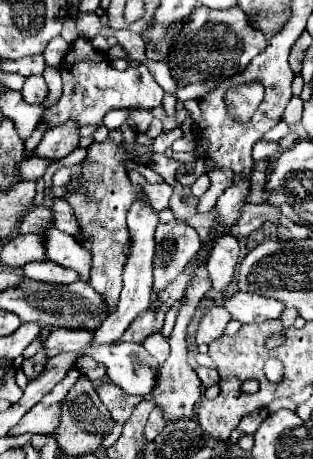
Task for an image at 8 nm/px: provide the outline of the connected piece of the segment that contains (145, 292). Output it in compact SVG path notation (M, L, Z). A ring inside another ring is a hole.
M136 202L130 208L128 214L128 228L132 234L132 252L130 258L124 266L124 288L120 294L120 302L116 306L116 310L108 316L108 320L102 322L102 326L98 330L94 330L94 346L104 346L104 344L114 344L122 332L130 326L130 322L142 312L146 310L146 306L150 306L152 300L152 260L154 260L154 230L158 226L158 212L150 206L146 206L144 202Z

